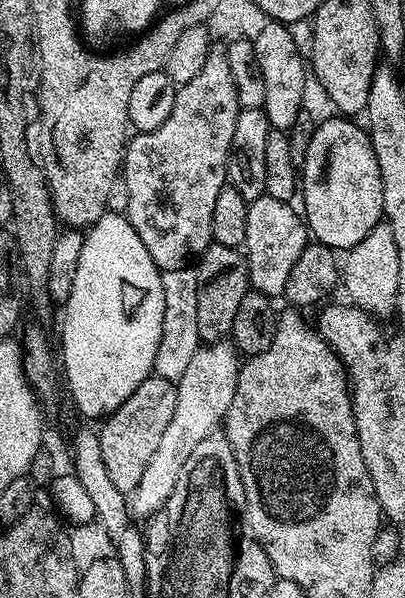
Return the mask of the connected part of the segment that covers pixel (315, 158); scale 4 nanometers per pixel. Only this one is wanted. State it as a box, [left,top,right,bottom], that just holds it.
[299,116,383,252]

